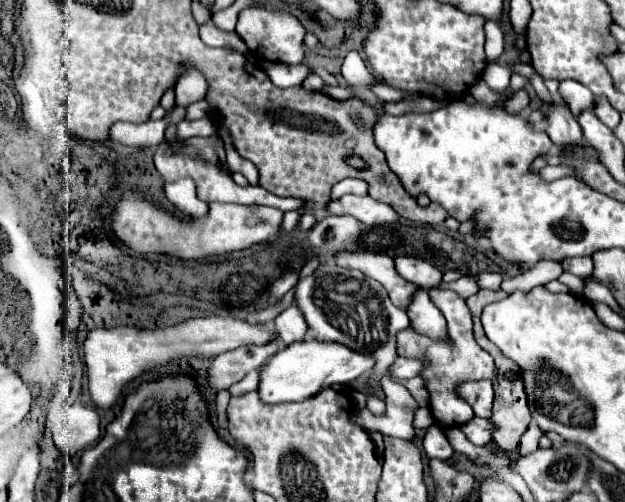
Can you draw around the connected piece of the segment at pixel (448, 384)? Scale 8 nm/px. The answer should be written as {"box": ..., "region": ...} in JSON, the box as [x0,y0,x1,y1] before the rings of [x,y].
{"box":[396,289,494,429],"region":[[[432,289],[428,295],[432,303],[446,317],[448,341],[434,341],[426,335],[416,333],[412,327],[408,327],[396,335],[396,349],[400,357],[422,359],[426,363],[424,371],[420,371],[420,377],[424,377],[426,389],[430,393],[430,413],[434,421],[440,423],[444,429],[460,427],[462,423],[468,423],[474,417],[474,413],[472,413],[472,407],[458,395],[456,385],[462,385],[464,381],[494,379],[494,359],[474,341],[470,309],[464,297],[460,297],[450,289]]]}

